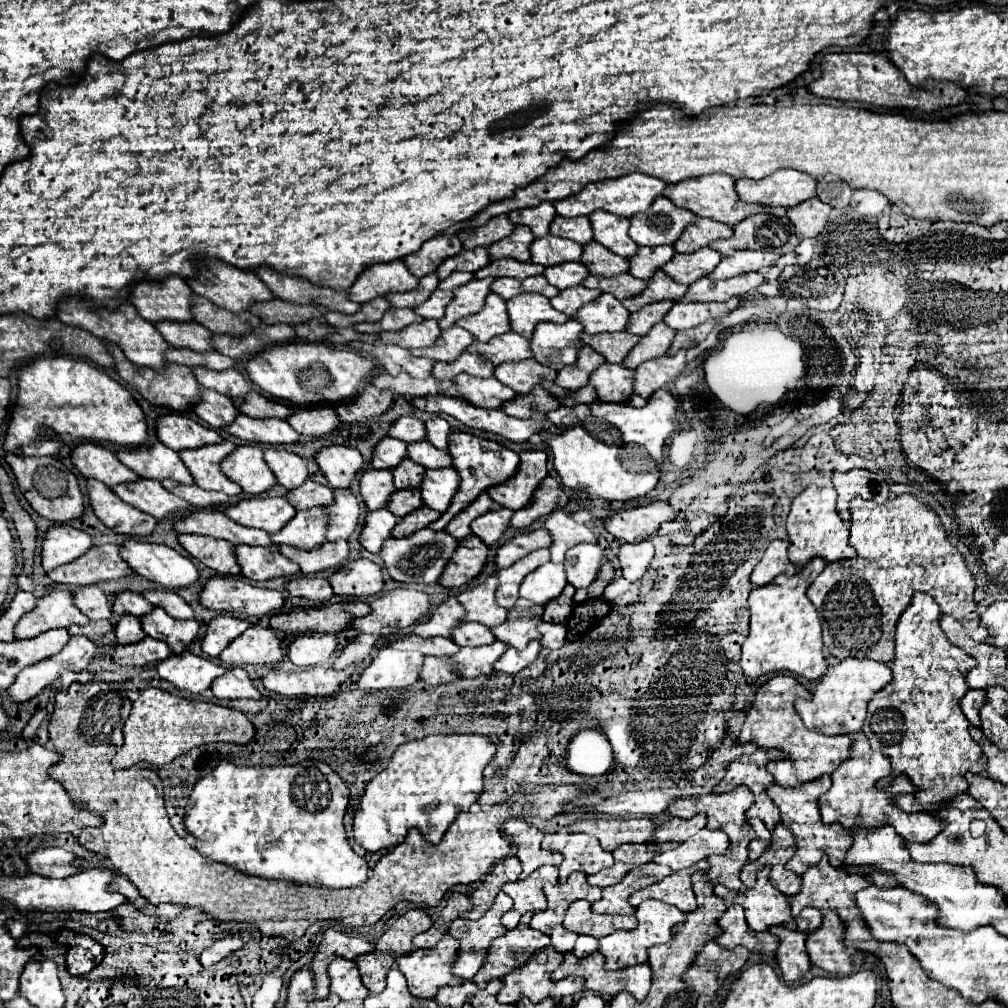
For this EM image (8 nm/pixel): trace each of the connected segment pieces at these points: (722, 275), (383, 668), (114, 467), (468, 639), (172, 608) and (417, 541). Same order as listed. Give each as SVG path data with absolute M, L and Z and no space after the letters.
M737 251L731 257L723 257L723 263L715 267L709 279L731 279L735 275L743 275L749 271L759 271L763 267L771 267L779 255L769 251Z
M385 647L375 655L371 665L365 667L357 687L363 691L377 691L377 689L389 689L389 687L403 689L403 687L409 687L421 679L419 677L421 667L423 667L423 655L419 651L397 651L393 647Z
M81 443L79 447L75 447L75 451L71 453L71 461L83 477L97 479L107 487L115 487L119 483L133 483L141 479L135 471L125 467L113 451L97 443Z
M461 623L453 631L451 639L455 639L455 643L459 643L461 647L483 647L497 641L491 629L483 623Z
M155 589L155 591L145 591L143 597L153 603L155 607L165 609L171 617L175 619L193 619L193 609L185 603L185 599L181 599L175 591L163 591L163 589Z
M423 529L423 531L417 531L415 535L403 537L403 539L391 537L379 555L383 557L387 571L395 581L401 581L401 583L437 583L439 577L443 575L451 555L457 551L457 547L459 547L459 541L453 535L449 535L447 531Z

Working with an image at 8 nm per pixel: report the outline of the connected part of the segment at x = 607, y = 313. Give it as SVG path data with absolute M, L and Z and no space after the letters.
M603 293L597 301L583 305L575 319L581 319L583 327L587 333L597 335L597 333L615 333L615 331L625 331L627 321L629 321L629 309L615 299L609 293Z

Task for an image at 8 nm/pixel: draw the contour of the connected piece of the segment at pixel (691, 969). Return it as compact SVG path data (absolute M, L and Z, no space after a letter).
M709 941L697 953L695 961L685 969L681 979L695 993L713 995L721 987L723 979L727 979L731 973L743 967L747 957L749 957L749 951L745 947L725 949L719 943Z

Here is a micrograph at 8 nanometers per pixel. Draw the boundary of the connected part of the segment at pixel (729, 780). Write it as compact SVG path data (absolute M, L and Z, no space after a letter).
M757 749L749 755L741 755L739 759L729 763L725 777L713 787L713 793L727 793L737 785L745 785L753 791L753 795L759 795L773 783L765 765L769 761L781 759L781 757L783 757L783 753L779 753L777 749L771 749L771 753L769 753L769 749Z

